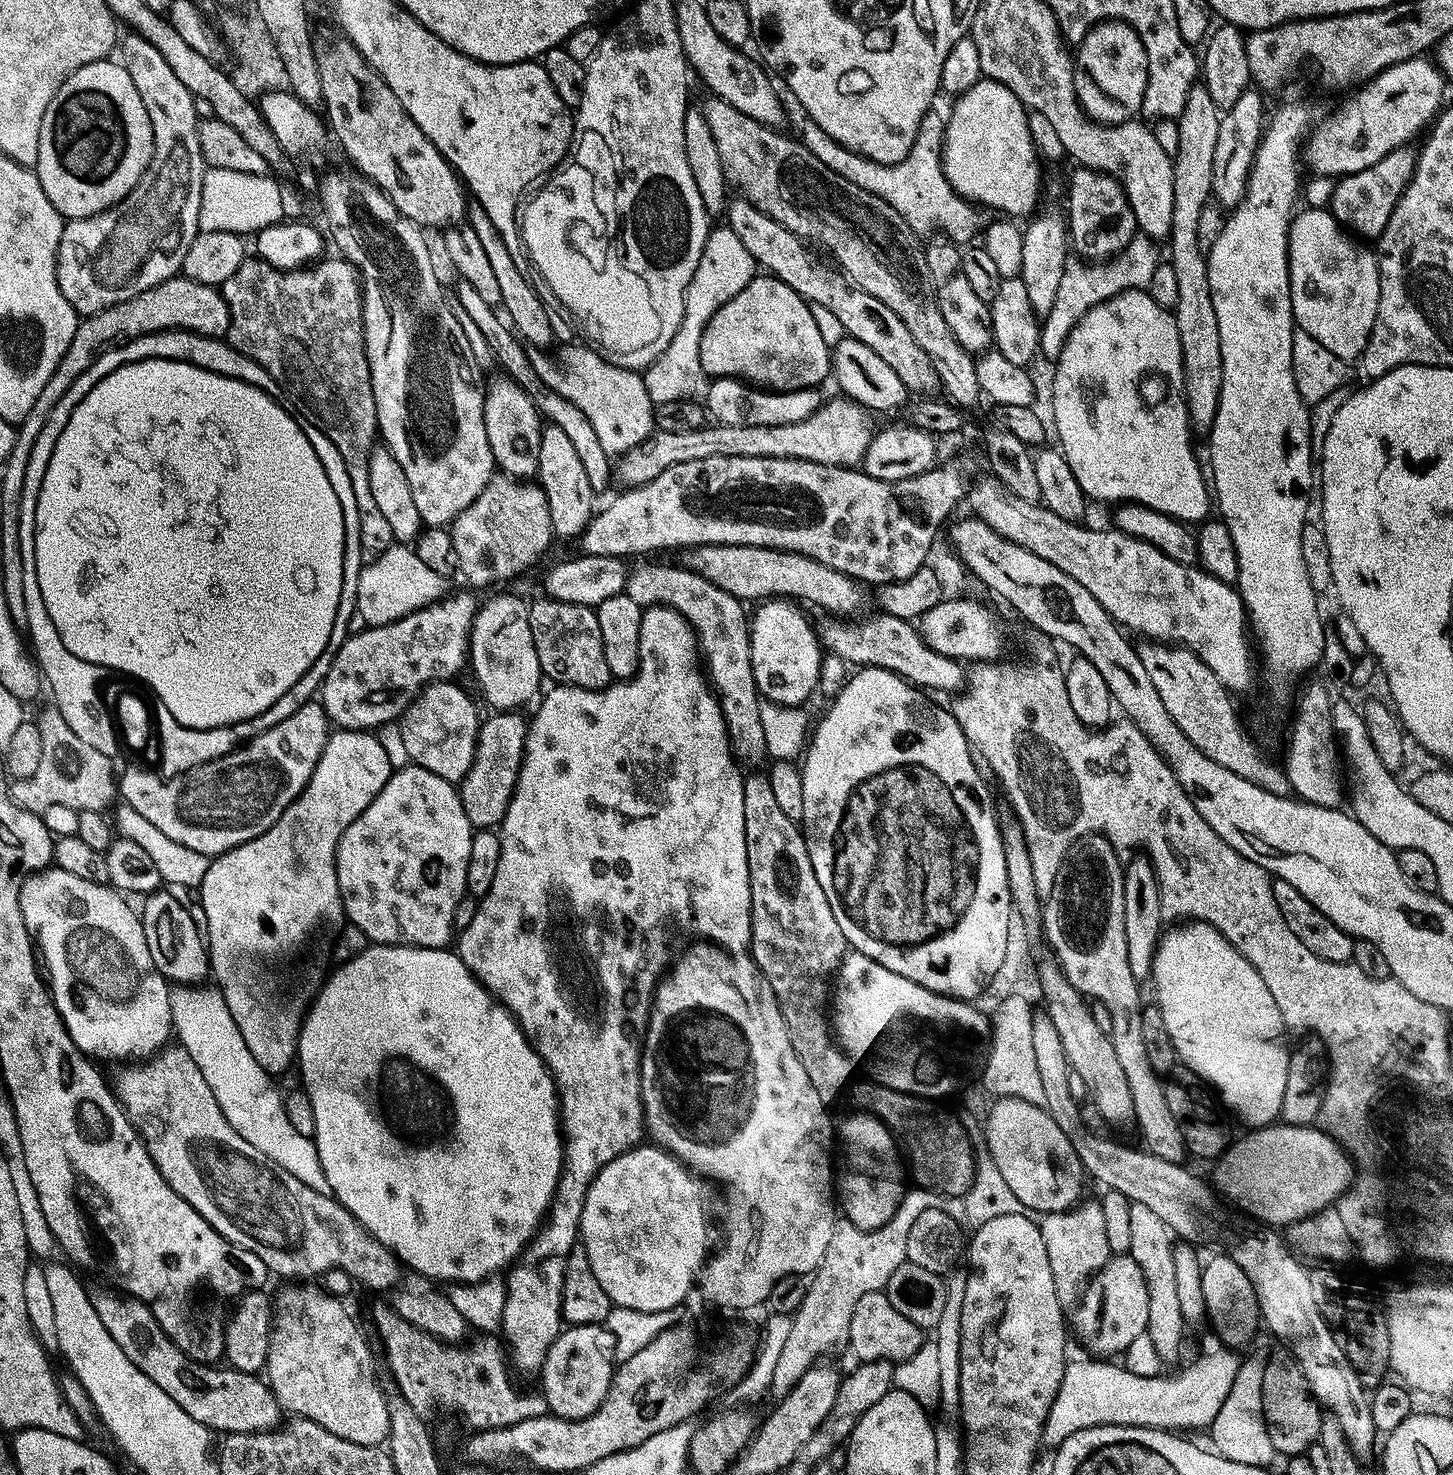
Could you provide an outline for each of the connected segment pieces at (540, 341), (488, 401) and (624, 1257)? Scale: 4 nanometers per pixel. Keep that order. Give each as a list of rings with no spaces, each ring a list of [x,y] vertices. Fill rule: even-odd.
[[[476,202],[469,207],[466,220],[474,230],[474,234],[478,234],[482,247],[485,248],[486,254],[490,257],[498,286],[502,290],[502,308],[503,311],[508,311],[509,317],[507,316],[507,319],[510,321],[511,327],[518,333],[521,341],[527,342],[529,345],[532,343],[533,349],[551,349],[551,344],[554,344],[556,340],[555,330],[552,329],[554,316],[548,313],[547,306],[540,301],[540,296],[532,289],[531,282],[524,277],[523,271],[525,269],[511,257],[510,250],[507,249],[502,234],[492,223],[490,215],[481,204]]]
[[[511,378],[503,379],[484,396],[486,434],[490,438],[490,450],[496,459],[497,469],[511,479],[528,482],[540,470],[545,425],[536,403],[524,393],[524,389]]]
[[[659,1146],[648,1147],[634,1148],[625,1156],[619,1156],[598,1174],[590,1186],[590,1194],[586,1194],[580,1240],[590,1258],[594,1278],[598,1278],[615,1307],[660,1314],[683,1305],[692,1288],[694,1292],[710,1259],[708,1243],[712,1232],[708,1229],[708,1192],[699,1184],[701,1181],[671,1152]]]

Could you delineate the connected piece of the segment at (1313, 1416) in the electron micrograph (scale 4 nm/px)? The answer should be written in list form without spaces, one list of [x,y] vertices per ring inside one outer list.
[[[1284,1354],[1281,1360],[1271,1361],[1262,1382],[1262,1398],[1264,1399],[1264,1420],[1268,1424],[1270,1442],[1274,1442],[1274,1450],[1285,1458],[1307,1457],[1312,1449],[1320,1442],[1320,1431],[1326,1419],[1320,1404],[1313,1396],[1302,1370],[1292,1359],[1291,1355]]]

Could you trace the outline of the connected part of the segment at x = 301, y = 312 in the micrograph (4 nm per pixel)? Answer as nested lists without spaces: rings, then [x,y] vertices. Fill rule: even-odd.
[[[252,258],[245,259],[243,266],[238,270],[238,274],[234,274],[234,278],[230,278],[230,282],[223,285],[222,288],[232,314],[232,328],[228,331],[226,340],[227,343],[231,344],[233,348],[237,348],[246,358],[250,358],[255,364],[262,366],[262,370],[266,370],[270,374],[270,378],[274,378],[274,382],[278,382],[278,386],[284,388],[284,393],[291,400],[292,407],[305,420],[310,421],[319,432],[326,434],[326,438],[330,438],[330,442],[338,450],[338,454],[342,454],[342,462],[346,462],[346,470],[350,474],[350,482],[354,486],[354,498],[358,498],[360,541],[362,542],[365,553],[371,554],[373,557],[378,557],[384,552],[389,552],[397,541],[393,531],[390,530],[389,523],[386,522],[385,516],[382,515],[376,499],[373,497],[373,491],[370,490],[370,460],[372,450],[378,444],[380,423],[378,422],[378,406],[376,405],[374,386],[372,385],[372,367],[367,358],[367,338],[364,336],[364,285],[360,273],[356,271],[356,267],[349,264],[343,258],[335,259],[325,259],[323,262],[317,263],[315,267],[309,266],[295,272],[286,272],[281,268],[275,268],[259,258],[253,258],[253,260]]]

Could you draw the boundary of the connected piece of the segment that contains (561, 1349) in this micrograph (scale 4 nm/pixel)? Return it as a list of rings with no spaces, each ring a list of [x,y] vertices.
[[[578,1324],[561,1331],[542,1369],[542,1395],[551,1415],[563,1420],[585,1420],[600,1409],[616,1376],[617,1365],[609,1348],[612,1343],[607,1327],[598,1324]]]

